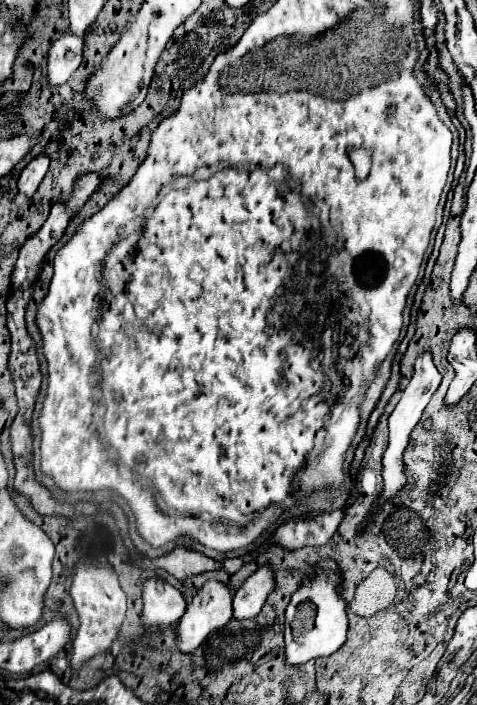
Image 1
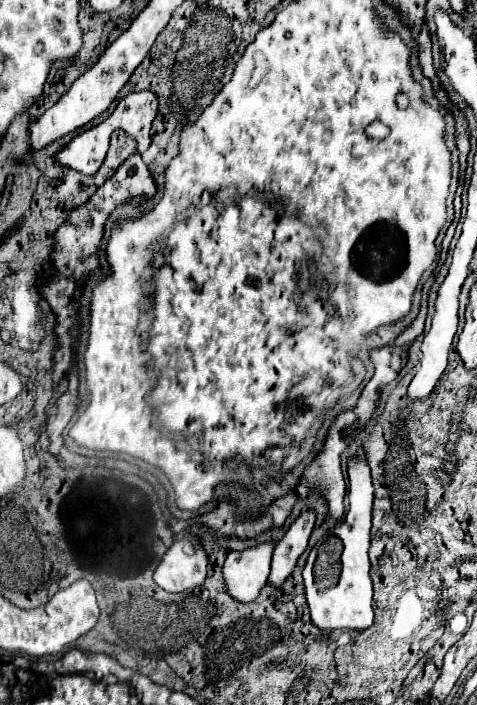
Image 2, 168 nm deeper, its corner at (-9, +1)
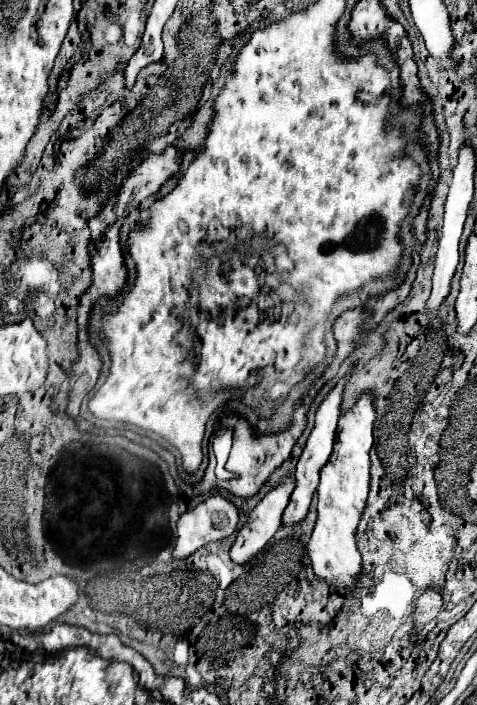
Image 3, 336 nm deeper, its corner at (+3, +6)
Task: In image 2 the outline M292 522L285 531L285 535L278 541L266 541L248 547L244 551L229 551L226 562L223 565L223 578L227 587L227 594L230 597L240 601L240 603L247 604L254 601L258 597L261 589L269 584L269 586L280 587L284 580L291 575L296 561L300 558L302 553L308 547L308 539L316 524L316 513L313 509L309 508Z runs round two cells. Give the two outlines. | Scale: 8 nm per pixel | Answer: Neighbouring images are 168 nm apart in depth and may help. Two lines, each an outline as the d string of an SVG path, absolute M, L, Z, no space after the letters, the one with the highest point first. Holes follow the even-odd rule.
M309 508L299 515L276 544L272 555L269 586L280 587L291 575L296 561L308 547L308 539L316 524L316 513Z
M266 541L244 551L229 551L223 565L223 578L230 597L247 604L258 597L269 582L276 541Z

